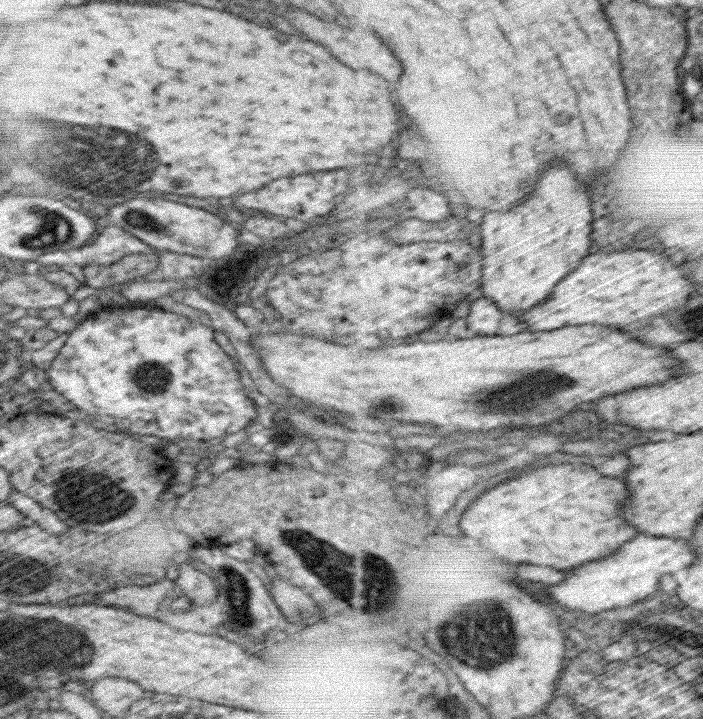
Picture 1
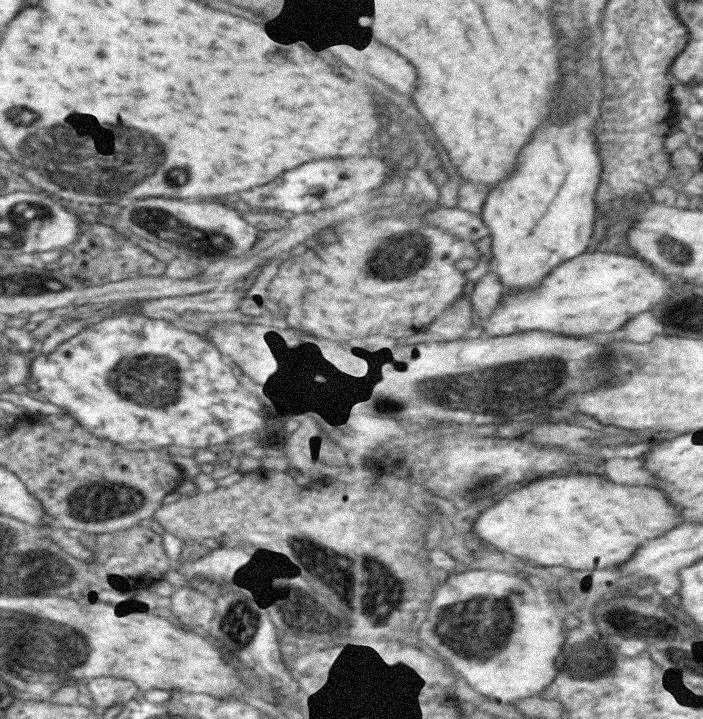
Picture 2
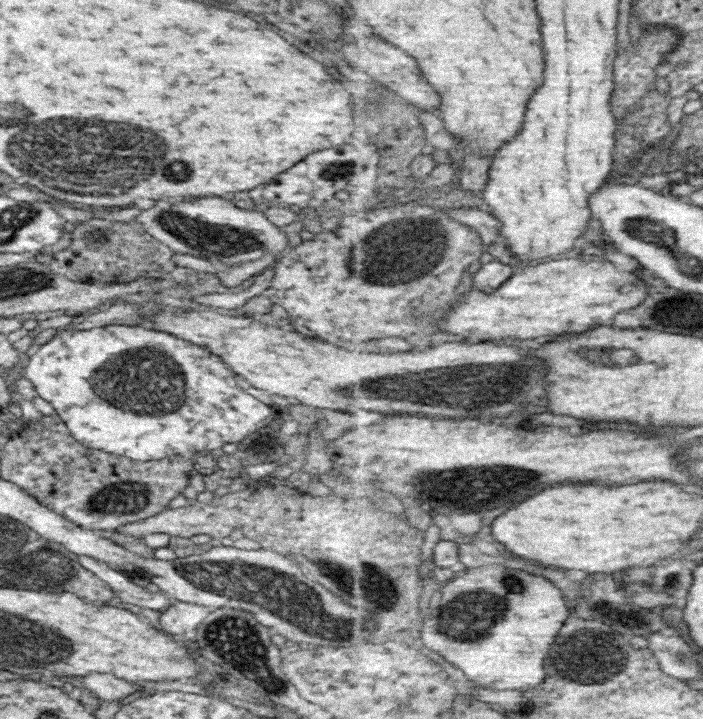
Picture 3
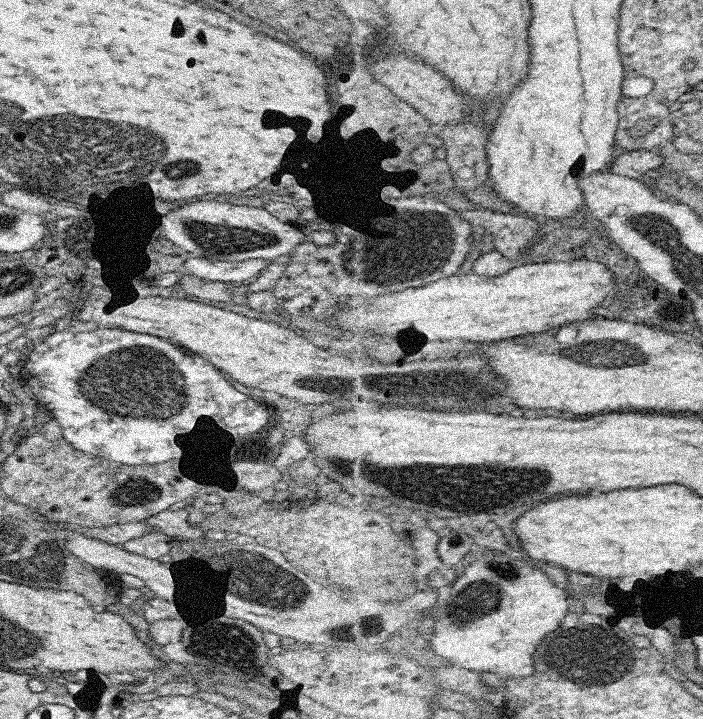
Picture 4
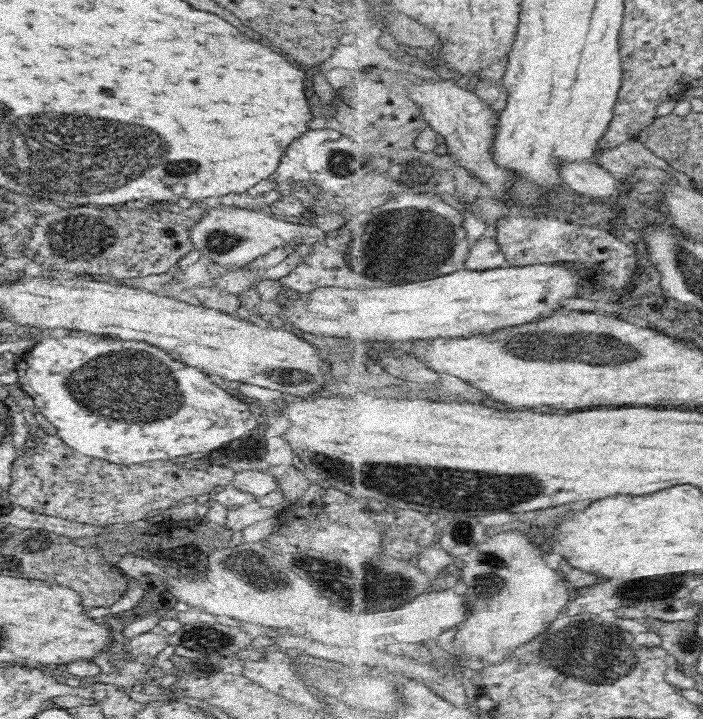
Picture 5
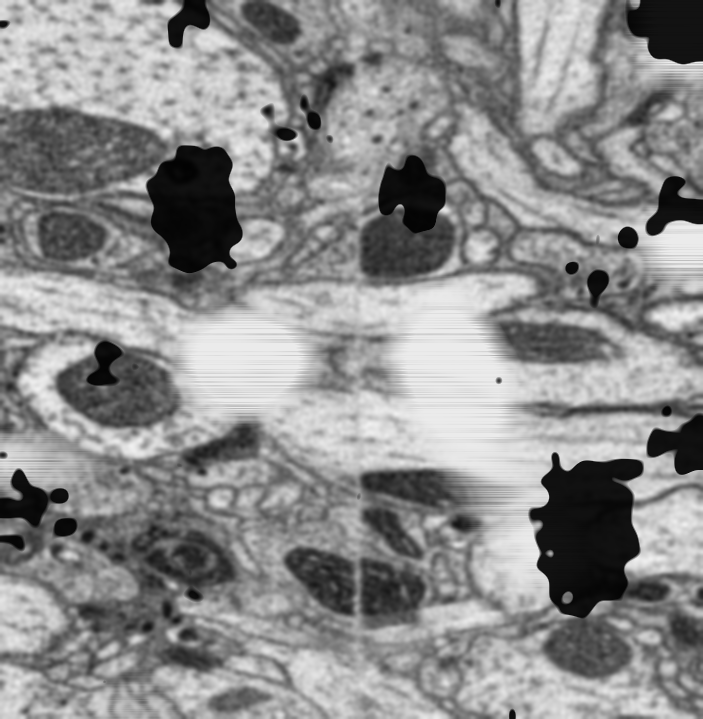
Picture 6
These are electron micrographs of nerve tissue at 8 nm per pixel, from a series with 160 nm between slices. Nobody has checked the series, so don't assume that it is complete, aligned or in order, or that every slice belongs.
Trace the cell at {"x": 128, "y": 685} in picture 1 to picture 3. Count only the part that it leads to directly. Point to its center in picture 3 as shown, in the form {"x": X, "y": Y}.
{"x": 103, "y": 687}

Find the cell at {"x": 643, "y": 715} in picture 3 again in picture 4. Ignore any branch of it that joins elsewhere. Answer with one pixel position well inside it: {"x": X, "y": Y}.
{"x": 596, "y": 696}

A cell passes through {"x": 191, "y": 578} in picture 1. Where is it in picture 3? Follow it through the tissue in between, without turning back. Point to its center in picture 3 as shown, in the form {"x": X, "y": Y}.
{"x": 179, "y": 617}

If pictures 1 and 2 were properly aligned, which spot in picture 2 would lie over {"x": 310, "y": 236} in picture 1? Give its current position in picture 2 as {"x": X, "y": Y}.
{"x": 310, "y": 236}

